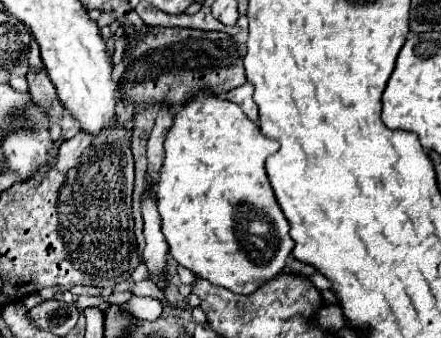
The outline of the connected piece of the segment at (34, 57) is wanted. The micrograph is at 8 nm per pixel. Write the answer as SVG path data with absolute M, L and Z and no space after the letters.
M32 38L30 42L30 52L28 53L28 58L31 66L35 66L39 70L45 70L45 67L41 67L44 66L44 64L41 59L40 48L34 38Z

